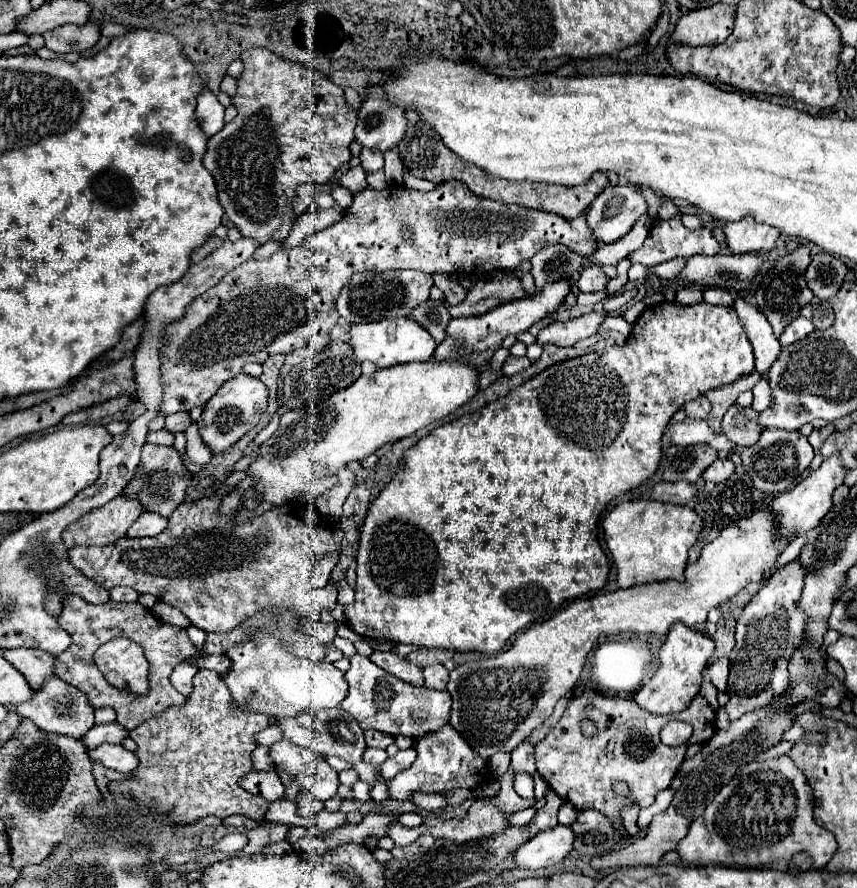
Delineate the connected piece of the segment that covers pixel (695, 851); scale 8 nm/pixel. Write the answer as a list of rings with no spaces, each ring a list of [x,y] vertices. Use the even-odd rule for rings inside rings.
[[[781,755],[769,761],[753,761],[741,767],[741,777],[733,777],[707,805],[705,813],[695,819],[685,839],[675,847],[687,865],[727,865],[727,867],[767,867],[773,861],[789,861],[795,871],[791,855],[807,851],[813,857],[813,867],[823,869],[833,853],[837,841],[833,833],[819,827],[813,819],[813,795],[805,783],[805,775],[797,765]]]

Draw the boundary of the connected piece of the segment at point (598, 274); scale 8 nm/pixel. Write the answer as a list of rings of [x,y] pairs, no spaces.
[[[587,265],[581,273],[581,277],[577,279],[577,287],[585,293],[605,291],[607,283],[609,283],[609,277],[603,273],[603,269],[599,265]]]

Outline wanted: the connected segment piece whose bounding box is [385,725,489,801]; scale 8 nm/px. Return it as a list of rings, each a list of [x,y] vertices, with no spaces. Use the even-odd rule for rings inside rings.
[[[451,725],[441,727],[441,731],[435,731],[433,735],[425,735],[425,739],[415,741],[417,759],[415,763],[401,771],[397,777],[385,781],[389,789],[389,799],[395,801],[411,801],[413,793],[449,793],[453,789],[475,789],[481,779],[487,777],[489,771],[489,759],[479,757],[465,739],[461,739],[459,731],[455,731]]]

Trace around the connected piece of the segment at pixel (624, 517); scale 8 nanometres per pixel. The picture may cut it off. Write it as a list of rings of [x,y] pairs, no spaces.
[[[651,499],[623,501],[603,519],[607,549],[611,551],[617,569],[617,585],[629,589],[667,579],[685,581],[683,571],[687,565],[687,551],[697,541],[701,527],[701,517],[689,507],[657,503]]]

